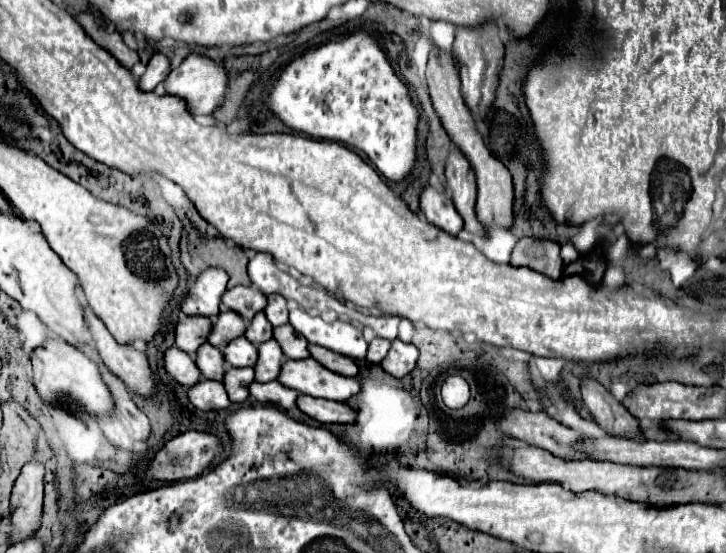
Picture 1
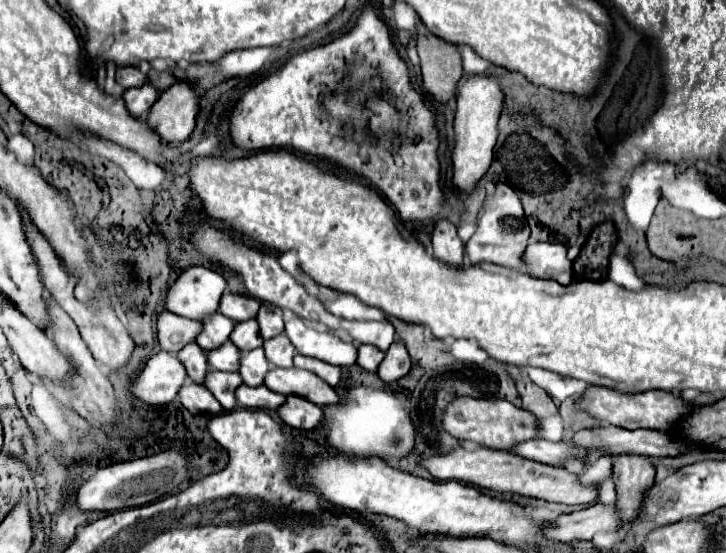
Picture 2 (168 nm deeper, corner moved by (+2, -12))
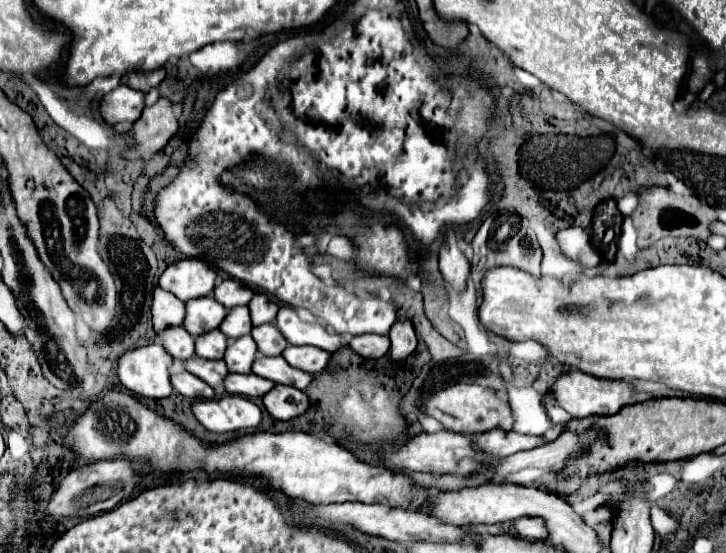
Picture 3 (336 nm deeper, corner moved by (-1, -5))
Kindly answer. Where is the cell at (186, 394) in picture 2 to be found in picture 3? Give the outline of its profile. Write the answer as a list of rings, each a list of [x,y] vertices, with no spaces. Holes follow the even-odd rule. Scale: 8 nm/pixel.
[[[181,371],[181,373],[173,373],[171,375],[171,385],[177,393],[191,397],[191,399],[213,399],[215,391],[211,385],[207,385],[205,381],[201,381],[199,377],[195,377],[189,371]]]

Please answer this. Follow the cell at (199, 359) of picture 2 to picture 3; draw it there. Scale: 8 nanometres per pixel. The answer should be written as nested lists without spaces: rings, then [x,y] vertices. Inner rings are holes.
[[[183,327],[181,329],[163,329],[161,333],[157,333],[157,337],[161,339],[161,345],[165,347],[165,351],[175,359],[185,361],[195,353],[195,341]]]

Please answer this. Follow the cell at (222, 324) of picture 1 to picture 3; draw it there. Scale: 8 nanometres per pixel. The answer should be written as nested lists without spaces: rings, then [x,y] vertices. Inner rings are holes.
[[[211,295],[209,297],[197,297],[193,301],[185,301],[185,329],[197,337],[201,333],[207,333],[209,329],[217,329],[219,323],[225,319],[227,309],[217,303]]]

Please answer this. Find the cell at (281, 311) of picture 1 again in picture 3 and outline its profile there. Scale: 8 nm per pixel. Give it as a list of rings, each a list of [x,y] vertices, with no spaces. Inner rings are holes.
[[[255,293],[253,299],[249,301],[249,313],[251,313],[253,325],[273,323],[277,311],[279,311],[279,305],[273,303],[265,293]]]

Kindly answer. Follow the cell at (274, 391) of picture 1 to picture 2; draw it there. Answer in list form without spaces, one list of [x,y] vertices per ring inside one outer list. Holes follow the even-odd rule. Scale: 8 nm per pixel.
[[[242,384],[236,390],[236,398],[238,398],[238,404],[244,408],[266,408],[266,410],[276,410],[286,402],[286,396],[276,394],[266,386],[250,388],[246,384]]]

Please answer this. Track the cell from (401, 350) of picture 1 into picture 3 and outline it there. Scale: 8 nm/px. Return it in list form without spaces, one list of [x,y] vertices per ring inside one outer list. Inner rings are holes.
[[[409,319],[405,321],[397,321],[391,329],[391,357],[393,359],[405,359],[409,353],[415,351],[417,347],[417,335],[415,335],[415,327]]]

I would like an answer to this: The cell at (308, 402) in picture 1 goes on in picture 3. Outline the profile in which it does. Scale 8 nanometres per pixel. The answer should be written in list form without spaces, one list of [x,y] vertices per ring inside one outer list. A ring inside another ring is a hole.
[[[275,385],[269,393],[265,393],[263,405],[273,419],[289,421],[307,411],[309,399],[299,389],[293,389],[287,385]]]

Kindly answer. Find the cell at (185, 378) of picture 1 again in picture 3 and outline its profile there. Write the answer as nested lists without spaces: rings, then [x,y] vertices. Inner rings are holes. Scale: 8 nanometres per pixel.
[[[157,343],[131,349],[119,357],[117,377],[131,393],[151,399],[171,395],[169,367],[173,357]]]

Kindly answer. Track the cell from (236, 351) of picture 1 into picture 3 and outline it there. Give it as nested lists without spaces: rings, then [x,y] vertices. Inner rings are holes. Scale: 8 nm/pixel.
[[[219,329],[195,337],[195,355],[203,359],[223,359],[225,349],[227,349],[227,337]]]

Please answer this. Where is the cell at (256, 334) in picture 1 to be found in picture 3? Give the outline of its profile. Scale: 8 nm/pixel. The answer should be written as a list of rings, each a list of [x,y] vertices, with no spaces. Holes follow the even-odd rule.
[[[237,307],[237,309],[229,309],[225,315],[225,321],[221,321],[219,329],[221,333],[225,333],[229,339],[237,339],[241,335],[249,335],[251,333],[251,317],[249,317],[249,309],[247,307]]]

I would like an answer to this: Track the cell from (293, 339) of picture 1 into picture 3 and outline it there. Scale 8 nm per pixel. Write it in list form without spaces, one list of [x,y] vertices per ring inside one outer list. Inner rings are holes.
[[[265,323],[261,327],[251,329],[251,337],[257,343],[257,349],[261,355],[281,355],[287,347],[285,337],[279,333],[279,329],[271,323]]]

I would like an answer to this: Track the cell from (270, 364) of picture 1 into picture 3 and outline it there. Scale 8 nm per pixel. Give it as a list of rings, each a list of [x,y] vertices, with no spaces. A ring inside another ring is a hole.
[[[245,335],[229,343],[223,359],[231,373],[251,373],[251,365],[257,359],[257,355],[257,343],[251,335]]]

